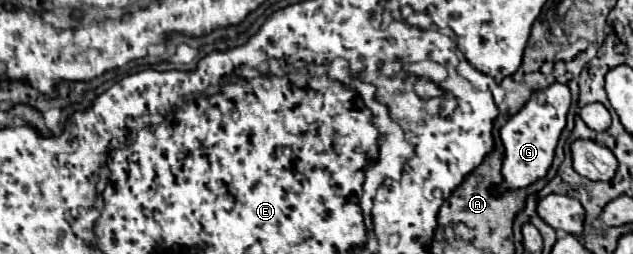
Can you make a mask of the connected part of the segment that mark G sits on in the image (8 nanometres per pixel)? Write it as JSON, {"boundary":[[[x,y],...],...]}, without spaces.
{"boundary":[[[553,83],[541,91],[535,91],[531,99],[521,107],[517,115],[513,115],[499,131],[505,157],[503,157],[503,187],[527,187],[539,177],[543,177],[553,161],[553,153],[557,147],[557,139],[565,127],[565,117],[571,105],[569,87],[563,83]]]}

